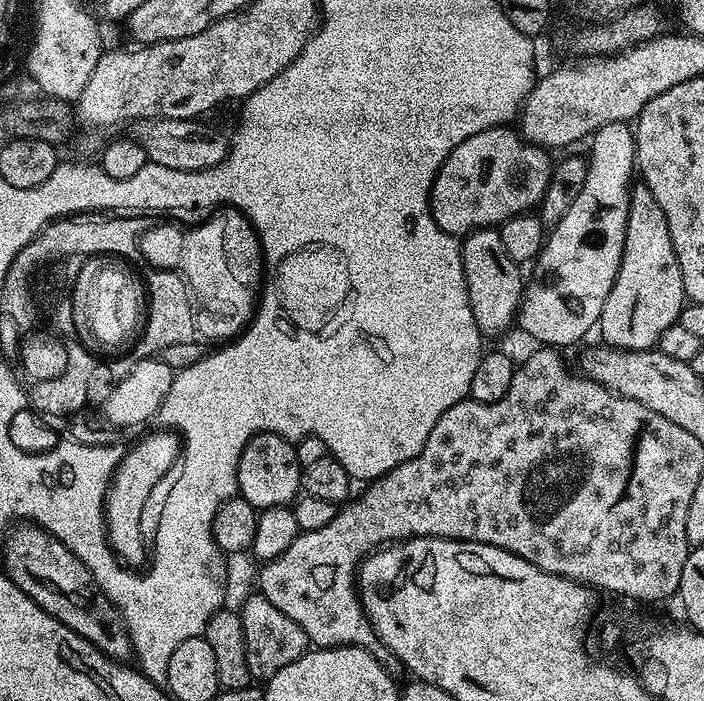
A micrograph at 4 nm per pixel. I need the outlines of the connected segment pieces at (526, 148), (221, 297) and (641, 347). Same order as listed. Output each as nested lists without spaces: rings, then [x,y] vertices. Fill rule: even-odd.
[[[501,126],[487,128],[454,146],[454,150],[442,162],[438,174],[432,183],[432,217],[434,222],[446,234],[463,238],[478,228],[499,226],[512,216],[523,216],[531,213],[543,200],[546,190],[550,186],[550,178],[554,167],[554,160],[545,149],[529,144],[519,131],[511,127]]]
[[[226,206],[214,215],[185,232],[180,228],[149,227],[140,236],[138,252],[149,256],[157,269],[179,273],[191,296],[195,331],[208,340],[224,342],[239,335],[255,315],[264,278],[263,249],[243,213]]]
[[[643,182],[637,183],[630,194],[622,262],[618,266],[614,286],[602,306],[598,325],[598,333],[604,339],[601,341],[610,348],[635,352],[655,349],[662,334],[679,321],[685,305],[682,270],[674,254],[674,242],[670,242],[666,214],[662,214],[662,206],[658,206],[647,186]]]

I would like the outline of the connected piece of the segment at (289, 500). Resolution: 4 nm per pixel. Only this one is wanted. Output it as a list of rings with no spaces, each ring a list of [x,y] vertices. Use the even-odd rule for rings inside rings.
[[[263,432],[250,438],[250,442],[246,442],[242,450],[242,458],[238,458],[236,491],[257,510],[283,504],[291,505],[302,492],[300,475],[302,475],[302,469],[298,462],[296,444],[273,432]]]

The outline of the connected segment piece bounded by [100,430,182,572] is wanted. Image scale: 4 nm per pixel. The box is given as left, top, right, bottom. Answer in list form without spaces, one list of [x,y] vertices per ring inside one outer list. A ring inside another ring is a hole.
[[[171,430],[159,431],[148,432],[133,444],[119,443],[114,472],[109,473],[105,481],[100,503],[101,533],[108,565],[114,570],[126,572],[126,564],[139,569],[143,560],[146,560],[146,545],[140,529],[142,508],[150,490],[154,489],[158,480],[170,470],[182,449],[182,441],[177,433]]]

